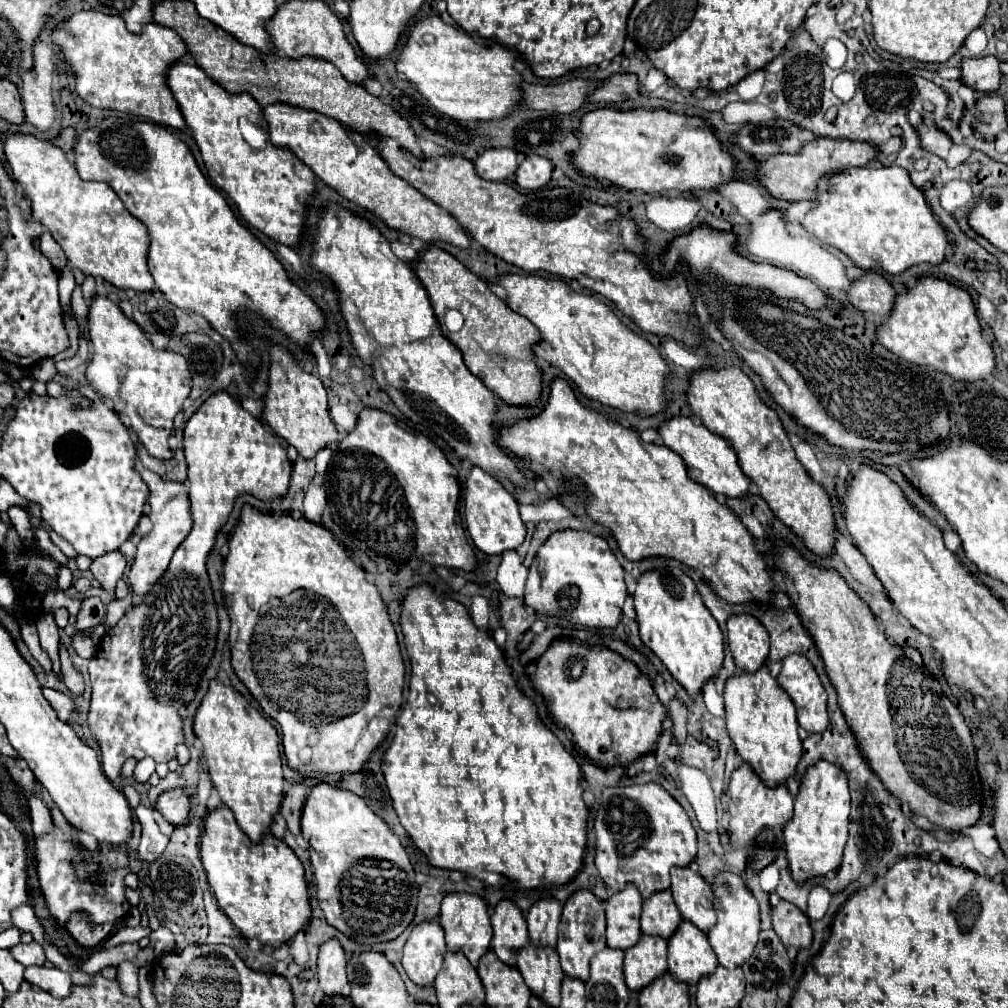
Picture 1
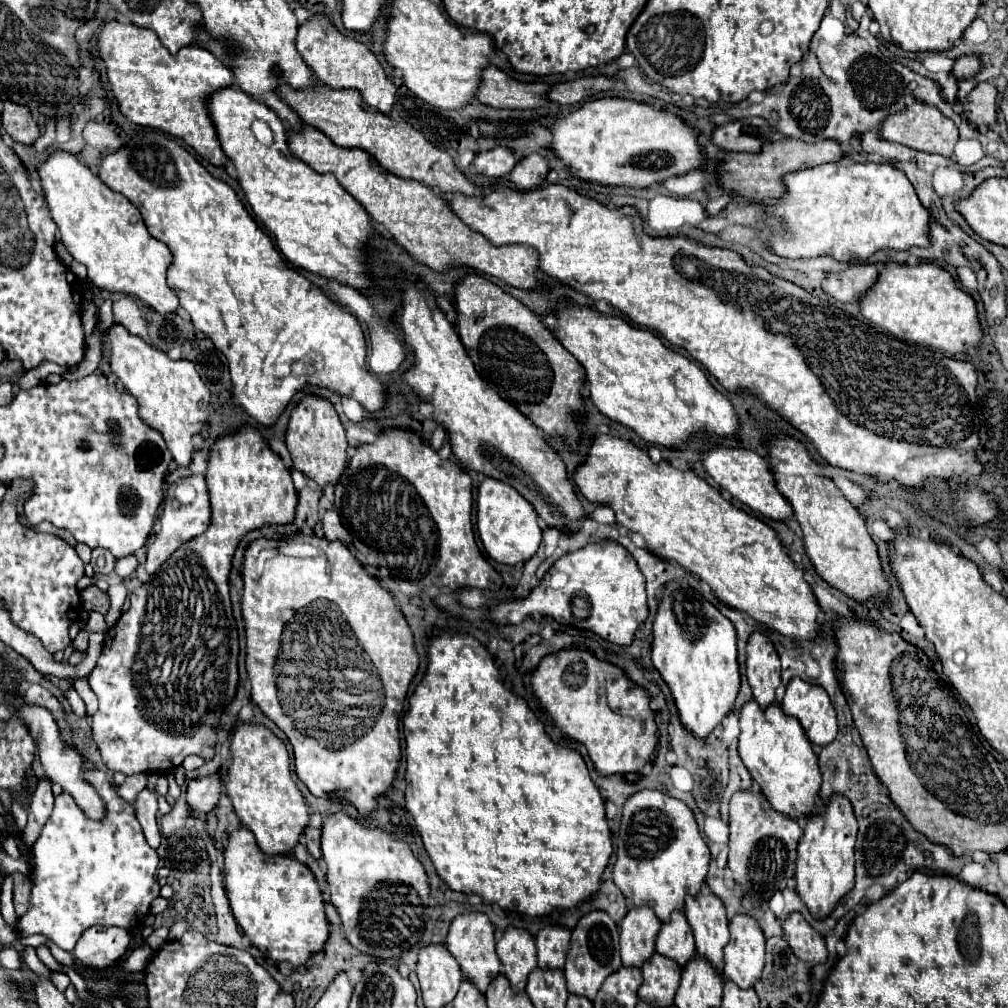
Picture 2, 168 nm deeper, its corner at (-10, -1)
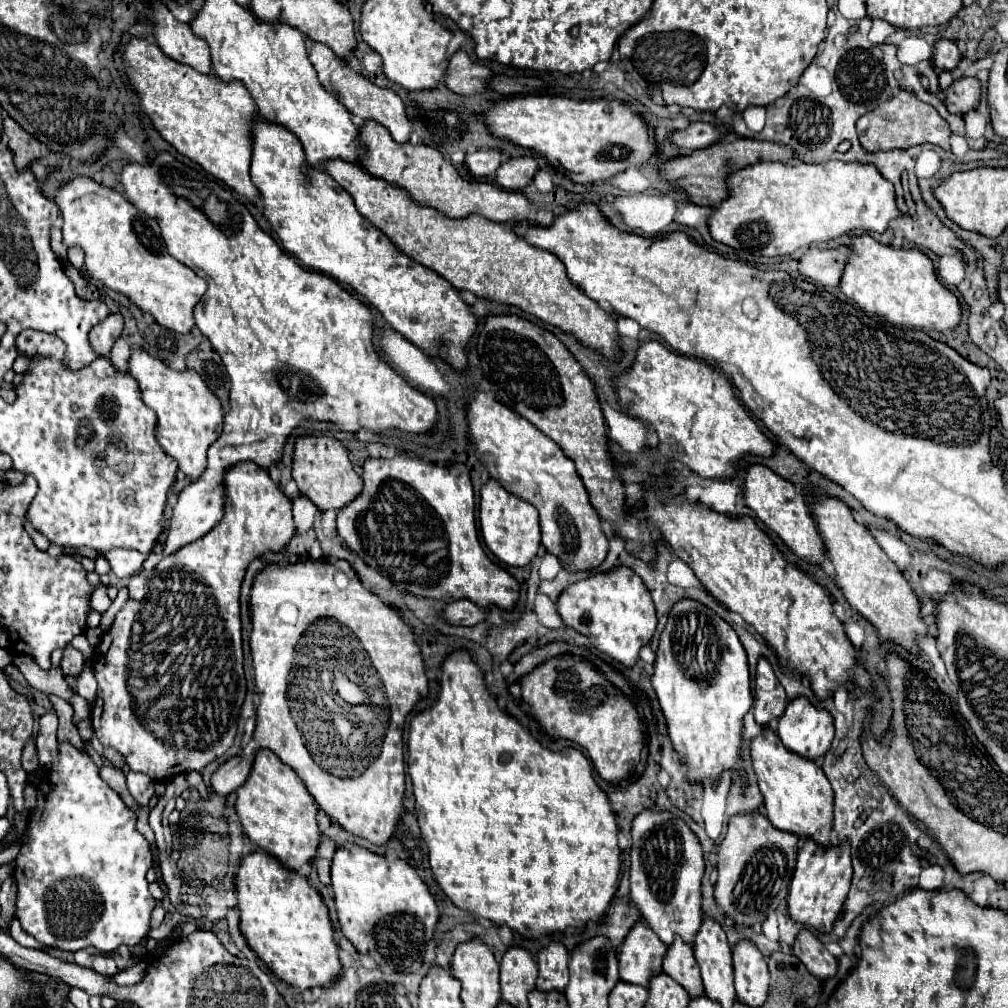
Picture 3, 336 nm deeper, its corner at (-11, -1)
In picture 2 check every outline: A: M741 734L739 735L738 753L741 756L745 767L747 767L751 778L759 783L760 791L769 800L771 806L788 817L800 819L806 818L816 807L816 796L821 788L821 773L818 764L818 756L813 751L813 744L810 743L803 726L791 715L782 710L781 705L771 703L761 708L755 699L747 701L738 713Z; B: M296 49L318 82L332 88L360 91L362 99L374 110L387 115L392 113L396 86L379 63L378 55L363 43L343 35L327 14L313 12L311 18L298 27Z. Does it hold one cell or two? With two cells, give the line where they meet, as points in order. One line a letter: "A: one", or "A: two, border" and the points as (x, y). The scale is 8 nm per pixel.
A: one
B: one

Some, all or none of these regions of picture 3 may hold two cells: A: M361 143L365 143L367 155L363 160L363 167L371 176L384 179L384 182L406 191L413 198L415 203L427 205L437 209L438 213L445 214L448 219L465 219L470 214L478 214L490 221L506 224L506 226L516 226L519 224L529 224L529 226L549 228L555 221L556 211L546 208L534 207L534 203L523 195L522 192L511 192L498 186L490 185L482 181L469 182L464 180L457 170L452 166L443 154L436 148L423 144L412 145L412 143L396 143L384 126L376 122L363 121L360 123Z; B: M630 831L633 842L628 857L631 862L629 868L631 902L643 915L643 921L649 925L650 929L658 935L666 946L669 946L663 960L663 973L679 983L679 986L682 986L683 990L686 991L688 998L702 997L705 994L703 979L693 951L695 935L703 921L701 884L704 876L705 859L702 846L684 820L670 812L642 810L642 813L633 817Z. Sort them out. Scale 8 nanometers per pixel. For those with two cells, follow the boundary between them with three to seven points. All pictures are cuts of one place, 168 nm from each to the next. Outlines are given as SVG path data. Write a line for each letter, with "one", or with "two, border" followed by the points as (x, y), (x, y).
A: one
B: two, border (670, 946), (677, 936), (692, 946)

